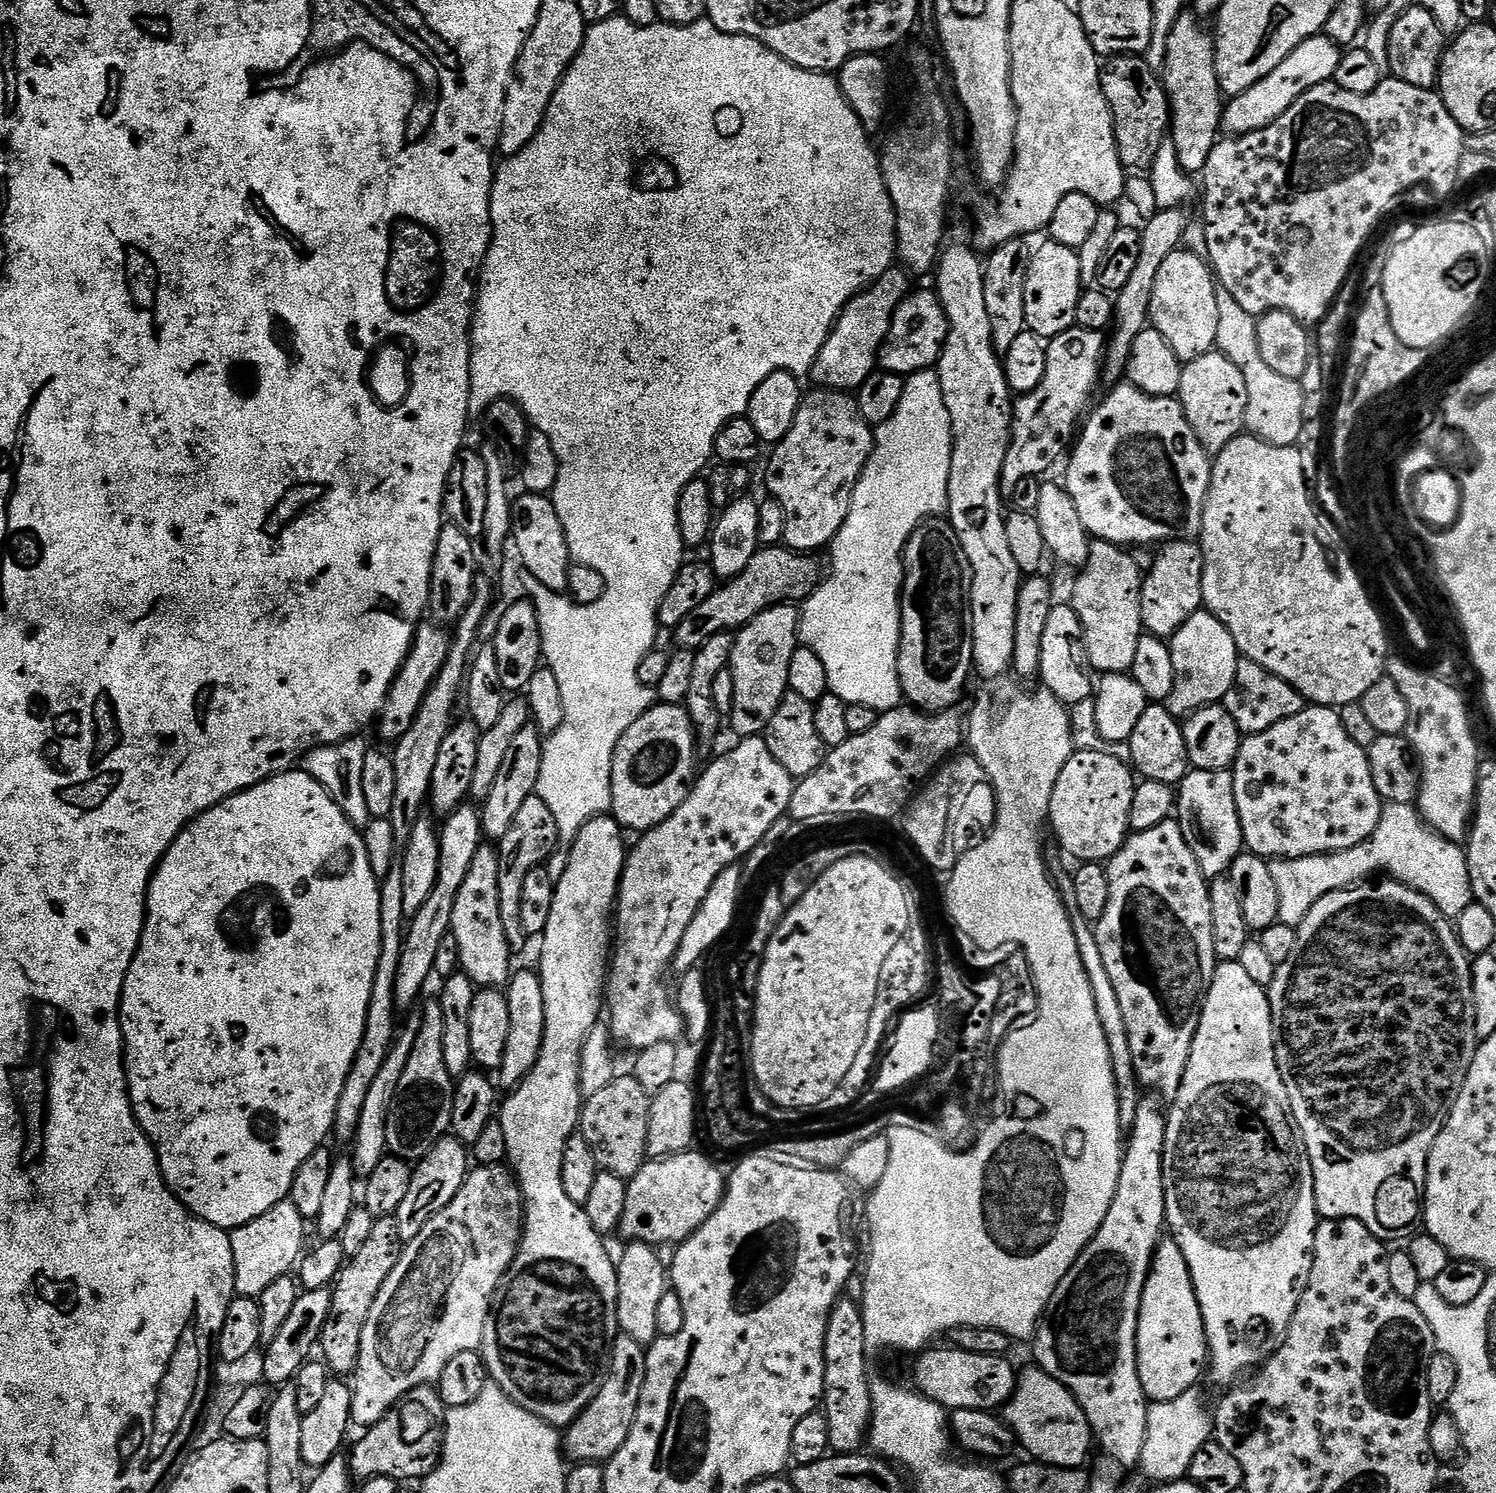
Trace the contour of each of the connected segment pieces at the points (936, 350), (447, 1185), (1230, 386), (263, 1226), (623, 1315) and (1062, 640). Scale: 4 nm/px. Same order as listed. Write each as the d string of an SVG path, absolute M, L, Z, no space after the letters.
M913 291L894 310L890 330L880 348L878 364L885 373L905 378L914 372L926 372L935 369L940 363L940 355L948 337L948 319L940 298L935 291Z
M455 1138L438 1141L430 1150L430 1154L421 1158L415 1165L406 1198L394 1213L401 1241L413 1240L418 1234L418 1230L422 1230L422 1226L426 1226L426 1222L430 1222L430 1218L434 1218L434 1214L438 1214L446 1206L450 1206L454 1194L458 1194L458 1190L464 1185L469 1171L469 1149Z
M1219 350L1202 354L1202 358L1194 358L1194 362L1184 365L1178 399L1198 442L1202 442L1210 454L1221 452L1235 436L1245 431L1246 382L1238 366Z
M286 1199L266 1210L266 1214L254 1218L254 1222L246 1222L231 1229L236 1296L259 1298L262 1290L270 1286L270 1282L289 1275L297 1267L305 1251L304 1226L306 1219L301 1216L291 1199Z
M635 1242L627 1245L621 1256L618 1256L616 1265L616 1277L618 1278L618 1322L623 1335L634 1338L634 1342L650 1346L658 1338L658 1302L662 1302L664 1293L669 1287L670 1280L666 1275L666 1270L660 1261L660 1253L651 1244L637 1244Z
M1057 603L1050 610L1050 619L1046 622L1046 630L1042 633L1042 654L1038 680L1043 687L1054 693L1066 706L1073 706L1083 700L1091 700L1094 696L1094 669L1088 661L1088 651L1078 639L1083 637L1082 622L1072 609L1071 603Z

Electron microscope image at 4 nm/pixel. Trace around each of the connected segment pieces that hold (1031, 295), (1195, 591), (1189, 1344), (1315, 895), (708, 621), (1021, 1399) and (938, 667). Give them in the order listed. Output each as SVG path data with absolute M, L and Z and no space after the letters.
M1051 238L1033 251L1030 270L1026 274L1026 322L1027 331L1038 334L1045 342L1058 334L1076 327L1078 298L1082 291L1080 253L1070 246L1062 246Z
M1171 540L1163 545L1160 552L1152 560L1152 569L1147 569L1142 586L1142 622L1144 631L1149 636L1171 638L1183 626L1191 615L1201 611L1204 603L1202 594L1202 574L1204 573L1204 559L1199 543L1190 540Z
M1171 1238L1161 1239L1152 1258L1152 1269L1148 1271L1148 1281L1142 1294L1142 1306L1138 1314L1138 1334L1136 1335L1136 1357L1138 1358L1138 1378L1142 1378L1142 1390L1149 1401L1168 1403L1185 1394L1201 1383L1200 1375L1205 1375L1209 1363L1208 1339L1204 1333L1204 1319L1198 1306L1194 1282L1186 1266L1182 1250Z
M1385 803L1380 809L1378 826L1374 830L1374 834L1370 834L1370 838L1366 838L1366 842L1341 852L1327 852L1321 856L1303 856L1293 860L1271 861L1270 874L1274 874L1274 882L1278 886L1279 923L1293 929L1303 925L1304 919L1310 915L1314 902L1318 902L1318 898L1331 892L1340 892L1343 888L1359 885L1361 882L1375 877L1372 876L1375 872L1384 872L1380 874L1387 874L1398 883L1418 890L1423 896L1430 898L1430 902L1434 902L1434 906L1438 906L1438 910L1442 910L1444 916L1458 917L1462 914L1462 910L1466 910L1466 906L1470 906L1474 902L1468 857L1465 849L1460 847L1461 845L1457 841L1447 840L1444 836L1432 831L1425 824L1424 817L1412 804Z
M764 546L750 559L749 565L736 577L721 583L716 591L693 610L691 614L674 629L674 636L681 649L701 648L714 634L732 632L749 624L754 617L762 614L775 604L803 602L812 595L812 591L822 579L822 568L815 555L805 554L787 546Z
M1031 1366L1018 1376L1016 1392L1006 1405L1006 1419L1016 1435L1019 1447L1029 1452L1033 1461L1052 1464L1056 1468L1084 1468L1089 1463L1088 1451L1094 1448L1092 1425L1086 1418L1082 1406L1066 1386L1062 1386L1053 1376L1046 1374L1039 1366Z
M929 518L908 539L902 557L904 587L900 593L898 688L909 705L929 714L957 707L968 675L973 675L970 562L951 523Z

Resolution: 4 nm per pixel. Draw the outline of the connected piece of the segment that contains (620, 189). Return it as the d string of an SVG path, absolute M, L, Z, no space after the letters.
M621 14L606 22L598 22L589 27L588 33L584 35L582 50L576 55L568 72L562 78L554 98L550 98L550 106L546 110L546 118L542 122L538 134L534 134L532 141L518 154L507 157L501 168L499 165L495 169L492 177L492 193L490 194L492 241L480 271L480 282L476 293L476 310L472 313L470 406L468 411L472 414L476 414L476 412L483 414L487 412L488 407L495 400L512 400L528 415L529 425L535 431L546 434L546 438L550 438L550 446L554 446L554 454L558 454L558 482L551 490L550 499L556 511L556 517L562 522L564 543L568 555L575 563L590 566L590 570L598 570L598 574L602 574L602 582L604 583L602 598L598 598L598 602L593 604L577 604L575 602L567 602L568 604L542 604L540 602L536 604L540 637L544 643L542 656L546 661L546 667L554 674L554 678L558 678L558 690L562 690L562 706L564 707L562 726L544 741L542 770L538 774L538 786L535 790L535 795L540 796L542 802L546 802L550 814L554 814L554 822L556 823L556 847L546 861L546 867L552 881L558 881L562 878L562 870L566 870L566 862L570 858L574 838L578 838L578 830L582 830L582 826L586 826L586 822L590 822L594 817L611 813L614 750L618 746L622 734L626 734L626 730L630 730L630 726L634 726L634 722L638 722L638 718L642 714L646 714L658 700L655 688L642 686L642 682L638 678L638 666L642 662L642 658L646 658L646 654L657 647L658 610L662 606L662 598L666 598L666 590L670 590L680 565L686 560L686 556L684 556L686 545L680 533L680 523L678 522L678 502L682 490L686 490L688 483L697 479L709 467L708 459L713 459L715 439L718 438L719 432L732 419L738 419L747 413L750 398L754 398L754 390L758 390L758 386L762 386L762 382L766 382L766 378L770 378L770 374L775 372L791 372L797 378L807 377L812 371L826 338L832 333L832 325L842 314L845 306L859 292L863 292L865 288L871 288L877 280L880 280L882 274L886 274L897 259L896 211L892 205L890 194L886 190L886 182L882 178L877 149L872 149L868 136L870 136L869 129L864 127L864 123L860 121L858 114L848 105L847 98L842 94L839 79L823 72L811 72L805 68L796 68L778 54L774 54L774 50L766 47L761 40L755 40L749 36L726 34L714 27L712 21L707 18L694 22L690 26L674 26L659 22L654 26L634 26L634 22L630 22Z

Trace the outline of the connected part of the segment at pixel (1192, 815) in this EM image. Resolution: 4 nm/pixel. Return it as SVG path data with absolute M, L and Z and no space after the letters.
M1192 768L1178 785L1175 815L1180 829L1206 878L1223 876L1245 851L1244 835L1234 802L1234 778L1228 770Z

